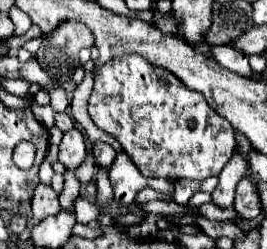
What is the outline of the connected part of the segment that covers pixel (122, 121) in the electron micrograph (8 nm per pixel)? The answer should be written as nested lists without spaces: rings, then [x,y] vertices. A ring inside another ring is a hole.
[[[140,55],[114,57],[110,63],[104,63],[96,71],[96,85],[90,97],[88,111],[92,121],[122,145],[122,149],[128,153],[128,157],[134,161],[144,177],[162,177],[168,181],[176,181],[182,177],[202,181],[208,177],[216,177],[228,163],[236,147],[234,129],[230,127],[230,123],[222,119],[198,91],[184,87],[174,75],[170,75],[170,71],[150,65]],[[190,121],[194,123],[194,129],[188,127]]]

